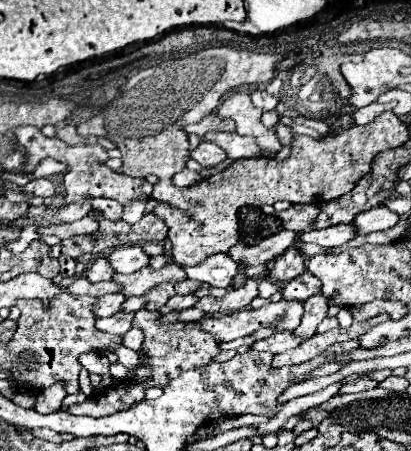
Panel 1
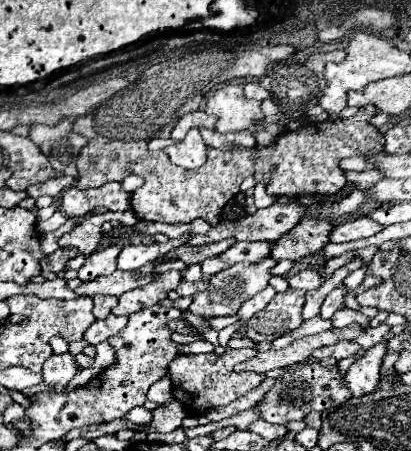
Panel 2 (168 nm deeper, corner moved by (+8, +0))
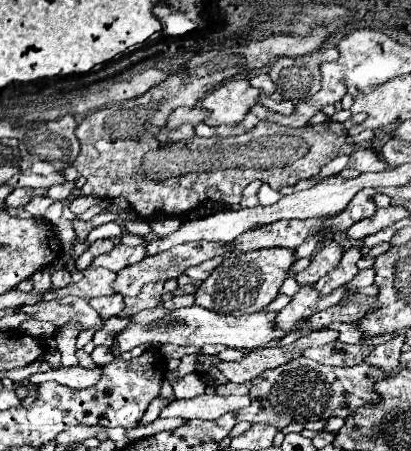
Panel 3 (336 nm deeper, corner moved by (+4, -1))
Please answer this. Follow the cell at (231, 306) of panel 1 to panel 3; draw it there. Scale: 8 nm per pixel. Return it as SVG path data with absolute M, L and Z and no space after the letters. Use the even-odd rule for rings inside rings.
M262 248L246 254L234 254L216 266L210 278L200 284L194 295L195 304L230 316L260 312L278 296L294 262L296 256L290 248Z

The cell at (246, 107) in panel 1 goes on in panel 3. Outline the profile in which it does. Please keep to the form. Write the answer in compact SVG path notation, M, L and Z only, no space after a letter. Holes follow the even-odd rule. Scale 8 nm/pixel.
M232 78L222 82L202 100L202 106L206 112L204 122L208 126L242 122L246 112L254 104L258 104L258 94L260 90L250 86L246 78Z

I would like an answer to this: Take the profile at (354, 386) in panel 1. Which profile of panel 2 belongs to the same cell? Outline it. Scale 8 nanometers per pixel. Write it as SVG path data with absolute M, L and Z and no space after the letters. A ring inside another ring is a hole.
M386 343L374 345L364 357L360 357L344 377L346 387L350 389L352 397L362 397L366 393L376 391L380 383L380 365L386 355Z

